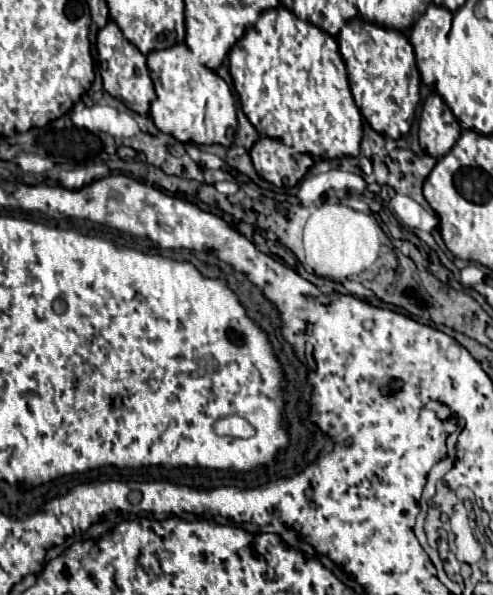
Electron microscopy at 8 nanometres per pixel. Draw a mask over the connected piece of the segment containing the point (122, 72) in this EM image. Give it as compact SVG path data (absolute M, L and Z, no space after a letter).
M108 21L108 25L98 33L96 53L98 53L96 67L102 75L104 89L112 97L120 99L128 109L132 109L140 115L148 115L150 103L156 97L156 93L154 93L152 79L150 79L150 71L146 67L146 57L132 43L128 43L128 39L124 39L120 27L116 27L114 21Z

